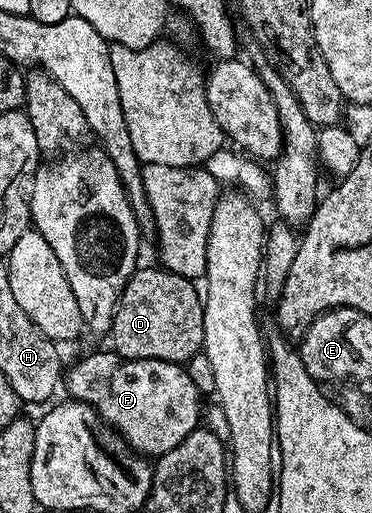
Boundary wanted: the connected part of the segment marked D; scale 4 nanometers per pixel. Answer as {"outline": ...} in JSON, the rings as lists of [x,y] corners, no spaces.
{"outline":[[[164,268],[136,269],[119,297],[109,335],[114,353],[122,358],[156,358],[186,363],[203,348],[204,299],[192,279]]]}

